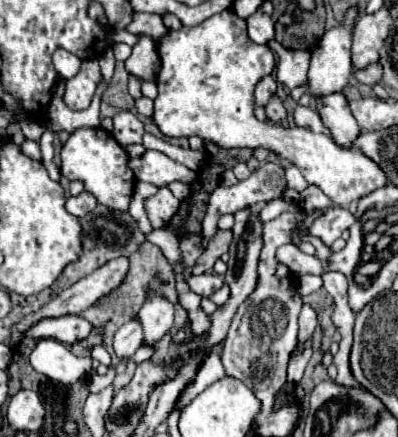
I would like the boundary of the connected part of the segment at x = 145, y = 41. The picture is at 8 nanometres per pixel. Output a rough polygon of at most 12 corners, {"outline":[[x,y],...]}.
{"outline":[[137,35],[125,67],[143,81],[155,81],[161,61],[157,43]]}

